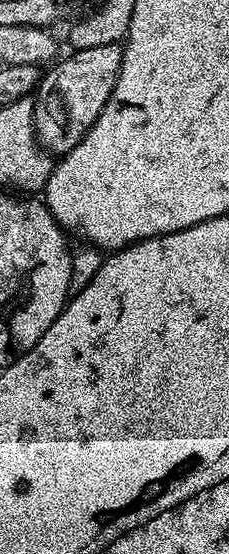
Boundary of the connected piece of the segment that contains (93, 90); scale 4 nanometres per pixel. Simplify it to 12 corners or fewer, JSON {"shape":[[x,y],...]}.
{"shape":[[120,43],[70,51],[40,77],[33,133],[70,152],[115,90]]}

